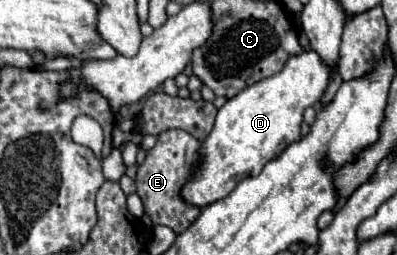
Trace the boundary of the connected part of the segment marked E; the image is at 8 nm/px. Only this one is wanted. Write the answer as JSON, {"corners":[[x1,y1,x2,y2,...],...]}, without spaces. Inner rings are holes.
{"corners":[[165,130,157,136,157,144,147,152,145,162,137,168,137,196,143,200,145,214,151,218,153,224,169,226,177,234,185,232,201,212,199,208,189,206,179,194,181,186,187,182,189,172,193,170,193,164,199,158,199,146,201,142,185,130]]}

